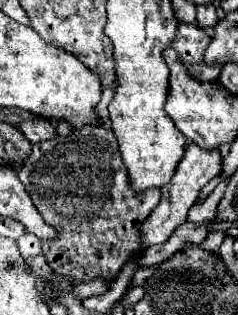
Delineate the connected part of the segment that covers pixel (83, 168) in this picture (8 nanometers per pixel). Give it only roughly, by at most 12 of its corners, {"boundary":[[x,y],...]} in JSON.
{"boundary":[[114,132],[38,142],[18,172],[76,280],[120,270],[160,188],[136,192]]}

